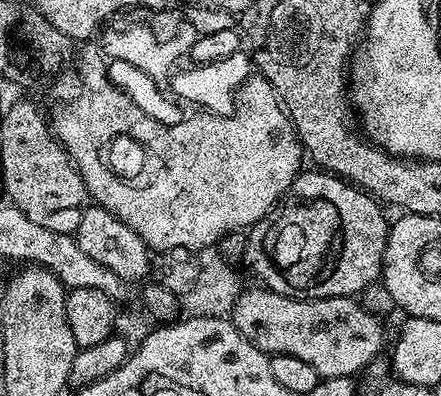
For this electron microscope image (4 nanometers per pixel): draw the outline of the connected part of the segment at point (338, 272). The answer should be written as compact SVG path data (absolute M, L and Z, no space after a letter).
M323 170L301 171L296 177L296 181L288 187L287 192L280 198L280 203L276 205L272 211L267 212L258 223L252 225L247 233L248 251L246 253L246 264L256 271L256 276L261 285L269 288L271 292L277 292L283 296L289 296L295 300L321 300L322 298L334 298L335 296L351 296L355 297L356 292L360 292L363 288L368 288L372 283L379 281L382 276L384 266L384 251L386 250L386 242L388 241L388 229L390 227L389 217L384 217L385 209L367 192L360 191L359 188L341 180L339 177L331 175Z

